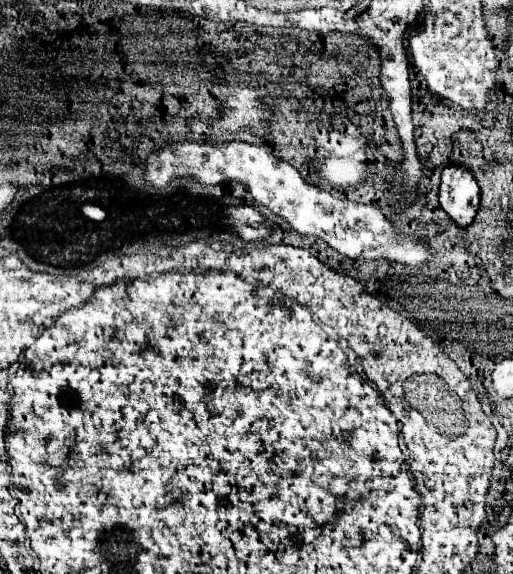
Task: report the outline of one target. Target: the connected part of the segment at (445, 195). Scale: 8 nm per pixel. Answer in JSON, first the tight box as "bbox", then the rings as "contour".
{"bbox":[439,162,481,226],"contour":[[[457,162],[449,164],[441,174],[439,202],[441,208],[461,226],[473,222],[479,208],[481,188],[467,166]]]}

